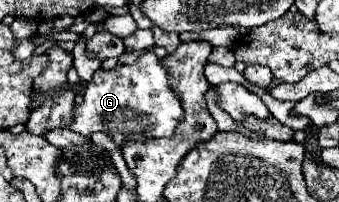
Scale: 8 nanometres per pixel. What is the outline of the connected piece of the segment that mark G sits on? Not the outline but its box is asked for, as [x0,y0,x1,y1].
[72,53,184,149]

